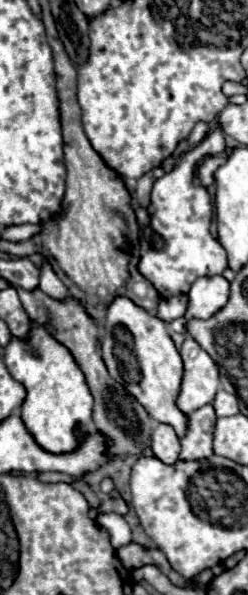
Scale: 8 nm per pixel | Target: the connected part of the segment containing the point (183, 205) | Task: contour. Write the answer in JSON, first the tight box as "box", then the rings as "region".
{"box":[139,127,227,297],"region":[[[215,127],[209,135],[191,151],[187,151],[181,161],[169,173],[155,181],[151,193],[149,213],[153,211],[151,225],[141,237],[141,261],[139,271],[149,279],[161,297],[173,297],[187,293],[195,279],[205,275],[221,275],[227,269],[227,253],[209,233],[213,205],[205,187],[195,187],[195,167],[205,155],[219,155],[225,151],[223,129]]]}

